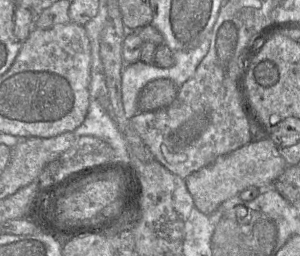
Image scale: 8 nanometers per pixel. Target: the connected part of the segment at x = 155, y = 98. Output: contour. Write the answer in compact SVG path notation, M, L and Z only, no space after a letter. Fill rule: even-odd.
M159 78L148 82L138 96L138 112L155 111L169 106L179 87L170 79Z

